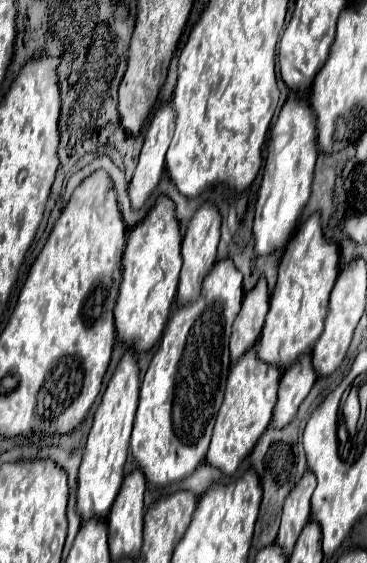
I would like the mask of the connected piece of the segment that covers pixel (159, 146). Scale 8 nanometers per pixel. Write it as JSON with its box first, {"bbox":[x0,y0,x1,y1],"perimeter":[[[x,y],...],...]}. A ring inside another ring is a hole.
{"bbox":[129,103,175,209],"perimeter":[[[171,103],[159,105],[155,111],[147,131],[145,131],[145,143],[139,155],[139,163],[135,169],[135,175],[129,185],[129,197],[133,209],[141,209],[151,195],[151,191],[157,187],[163,171],[165,171],[165,153],[169,147],[169,141],[173,137],[175,129],[175,111]]]}

